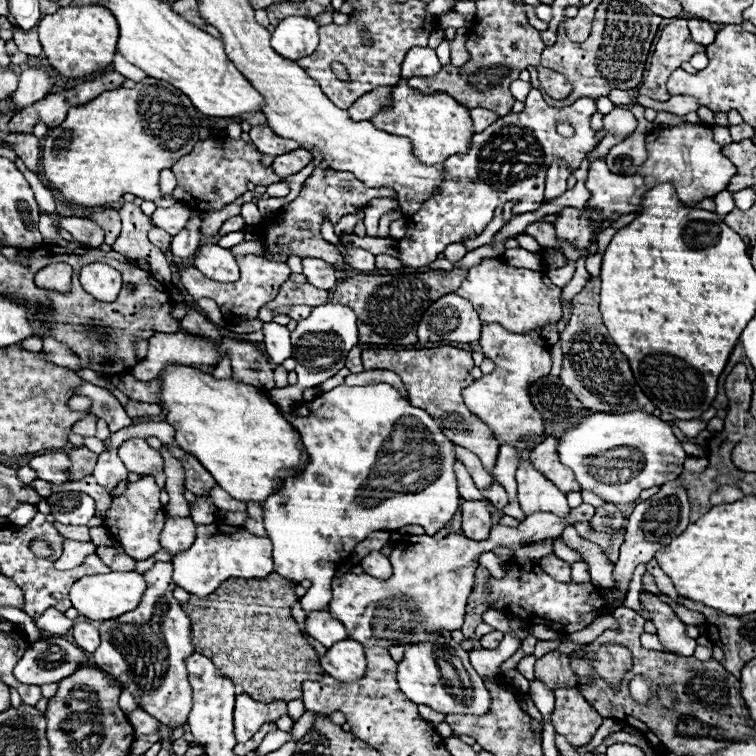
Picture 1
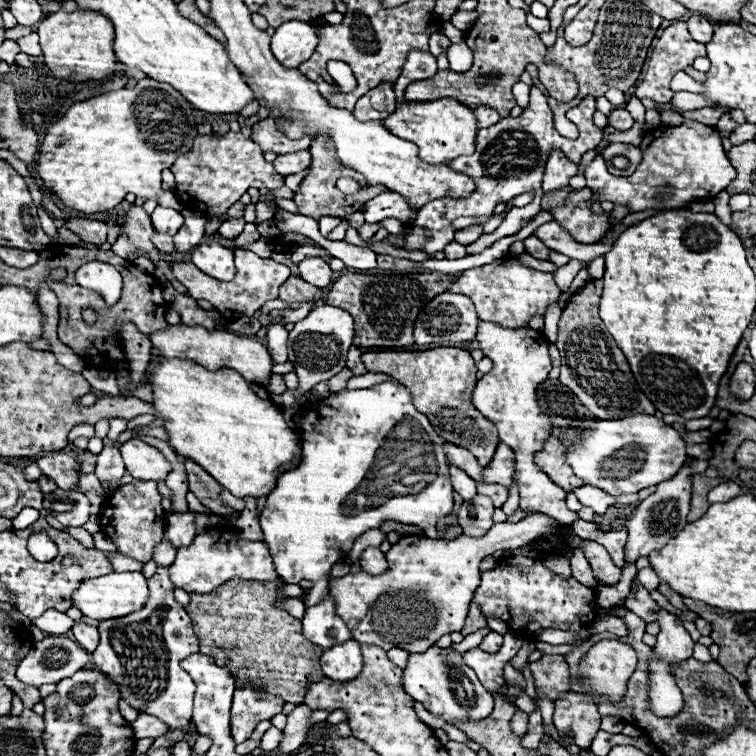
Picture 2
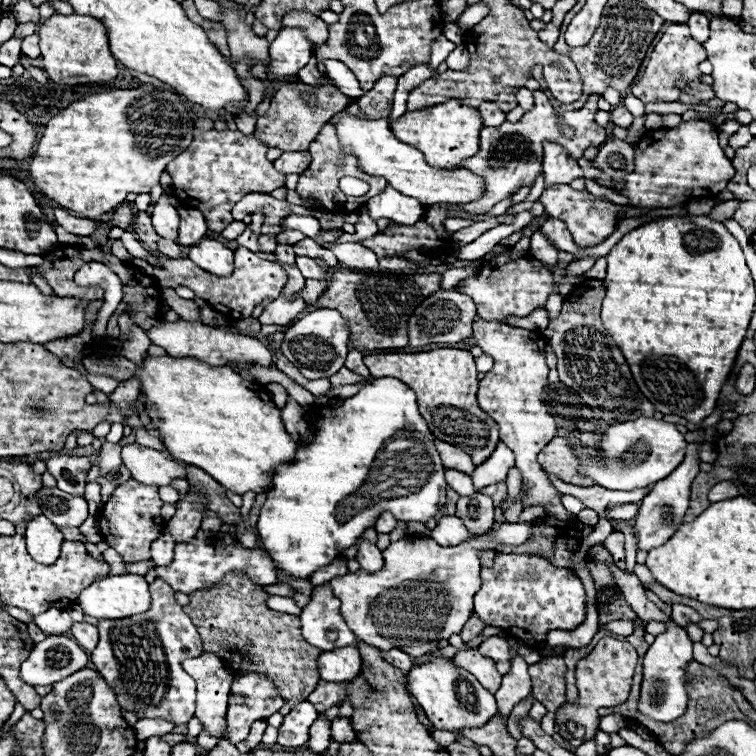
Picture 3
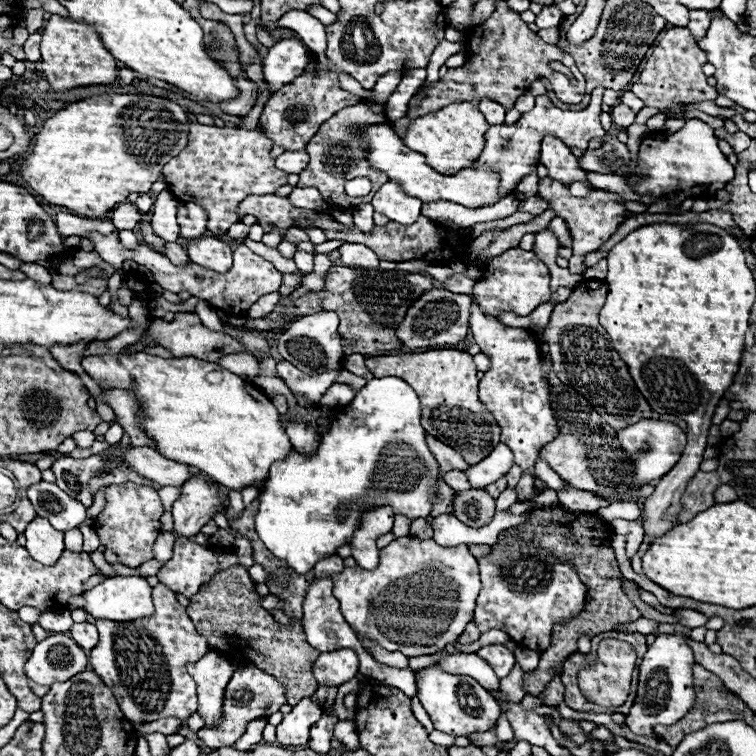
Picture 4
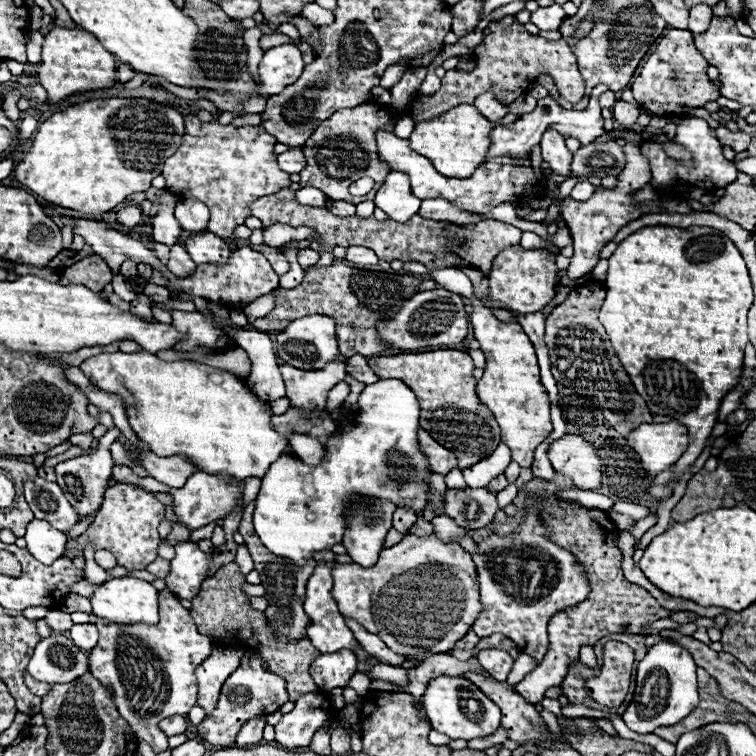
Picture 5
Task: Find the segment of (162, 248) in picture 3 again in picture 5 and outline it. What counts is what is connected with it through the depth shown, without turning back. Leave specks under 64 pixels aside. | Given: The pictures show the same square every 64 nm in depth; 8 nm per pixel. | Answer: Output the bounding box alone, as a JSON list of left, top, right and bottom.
[168,244,196,276]

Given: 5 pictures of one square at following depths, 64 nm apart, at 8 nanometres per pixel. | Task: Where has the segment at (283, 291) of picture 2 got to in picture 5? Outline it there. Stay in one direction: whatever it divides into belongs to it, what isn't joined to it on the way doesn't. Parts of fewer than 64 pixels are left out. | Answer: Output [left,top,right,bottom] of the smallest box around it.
[272,250,290,274]

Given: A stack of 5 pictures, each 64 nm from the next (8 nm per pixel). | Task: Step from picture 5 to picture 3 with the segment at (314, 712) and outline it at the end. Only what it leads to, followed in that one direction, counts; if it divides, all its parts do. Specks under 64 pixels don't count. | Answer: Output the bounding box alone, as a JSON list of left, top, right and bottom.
[278,700,316,748]

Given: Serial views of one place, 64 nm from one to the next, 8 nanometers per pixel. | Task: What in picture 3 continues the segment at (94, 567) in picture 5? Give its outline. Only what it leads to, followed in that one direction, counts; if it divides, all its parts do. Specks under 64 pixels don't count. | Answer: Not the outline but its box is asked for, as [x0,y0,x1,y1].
[79,515,102,544]

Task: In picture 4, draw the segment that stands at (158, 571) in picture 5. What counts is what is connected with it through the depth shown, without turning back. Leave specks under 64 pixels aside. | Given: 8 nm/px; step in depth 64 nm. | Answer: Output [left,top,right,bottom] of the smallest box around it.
[136,560,162,576]

